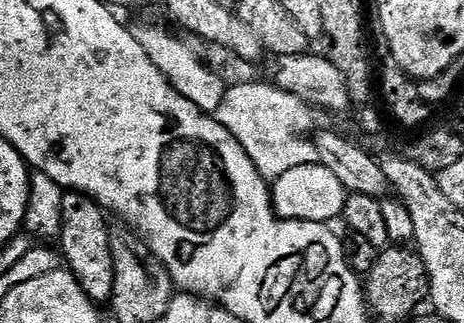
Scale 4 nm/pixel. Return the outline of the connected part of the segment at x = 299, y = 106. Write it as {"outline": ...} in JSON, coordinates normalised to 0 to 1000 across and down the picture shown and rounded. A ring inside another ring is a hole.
{"outline":[[[539,251],[526,263],[496,266],[476,307],[468,368],[519,443],[537,492],[569,554],[591,554],[608,529],[631,529],[631,517],[677,511],[688,495],[679,440],[653,409],[662,399],[666,328],[640,294],[619,288],[591,257],[563,263]]]}

